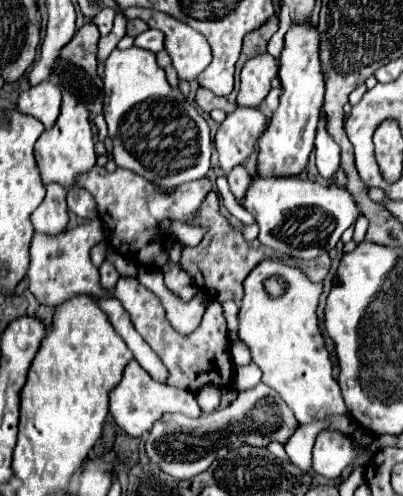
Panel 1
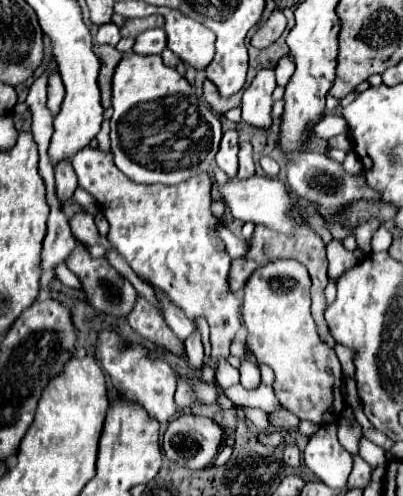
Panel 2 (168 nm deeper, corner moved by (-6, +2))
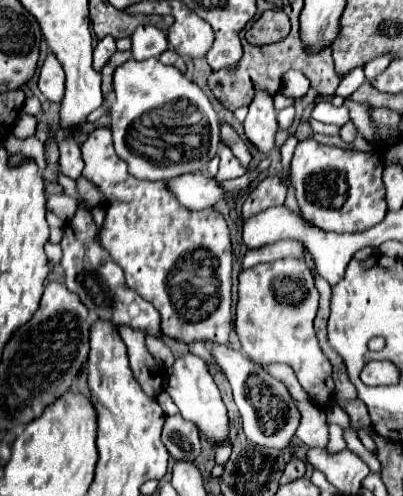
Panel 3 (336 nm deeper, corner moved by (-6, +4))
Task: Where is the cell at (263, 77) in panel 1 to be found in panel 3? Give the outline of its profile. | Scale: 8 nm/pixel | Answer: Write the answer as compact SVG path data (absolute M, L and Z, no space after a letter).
M258 92L244 120L246 138L258 152L268 154L274 148L276 130L278 130L278 122L276 122L276 110L272 104L272 96L268 96L268 92Z

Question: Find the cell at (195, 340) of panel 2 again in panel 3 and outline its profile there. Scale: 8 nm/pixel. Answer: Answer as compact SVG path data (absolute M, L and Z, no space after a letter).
M186 354L186 356L178 358L166 372L166 392L170 394L172 402L178 406L178 412L186 420L190 420L198 426L200 434L210 442L212 450L216 450L218 444L228 440L226 406L224 406L220 390L214 384L214 380L212 380L212 376L210 376L202 358L198 358L194 354Z

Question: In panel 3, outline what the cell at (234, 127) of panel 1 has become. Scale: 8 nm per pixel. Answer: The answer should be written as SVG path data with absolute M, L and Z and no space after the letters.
M228 148L220 150L220 168L216 174L216 180L232 180L232 178L240 178L246 174L246 168L242 164L238 164L238 160L232 156L232 152L228 152Z

